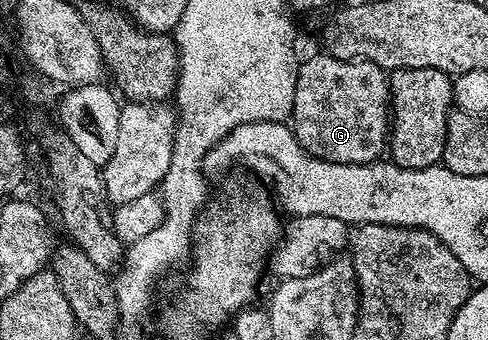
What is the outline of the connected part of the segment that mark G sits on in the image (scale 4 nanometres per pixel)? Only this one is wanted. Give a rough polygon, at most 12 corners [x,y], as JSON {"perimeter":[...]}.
{"perimeter":[[367,59],[298,64],[292,130],[313,159],[383,158],[390,80]]}

